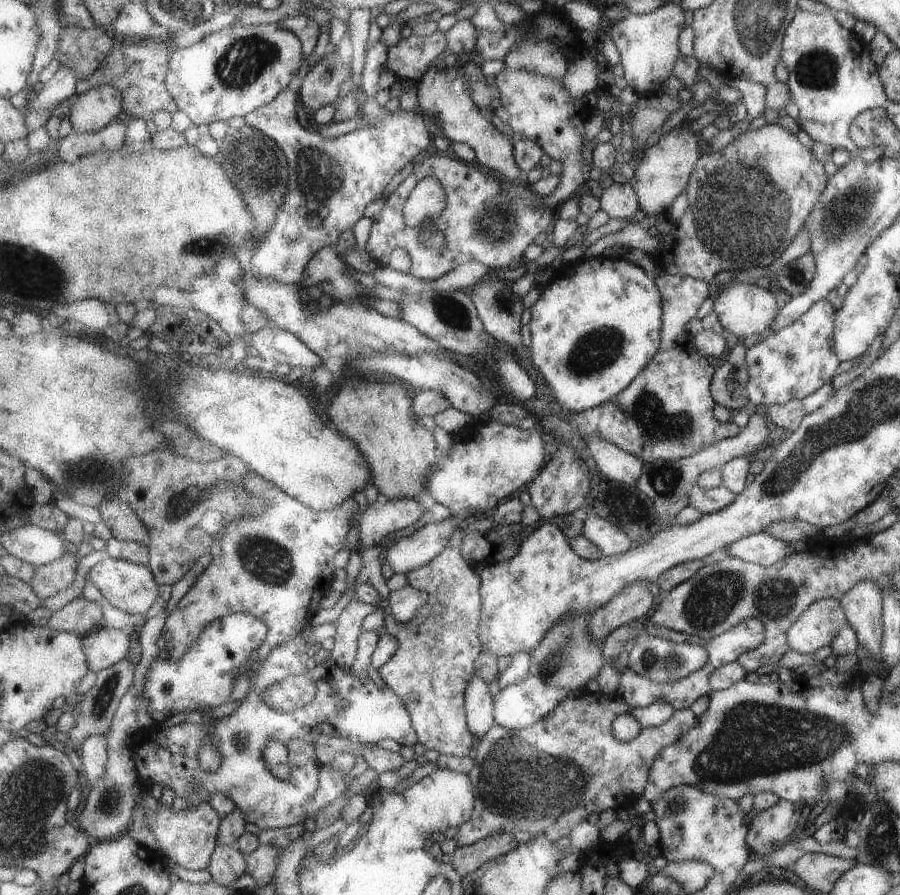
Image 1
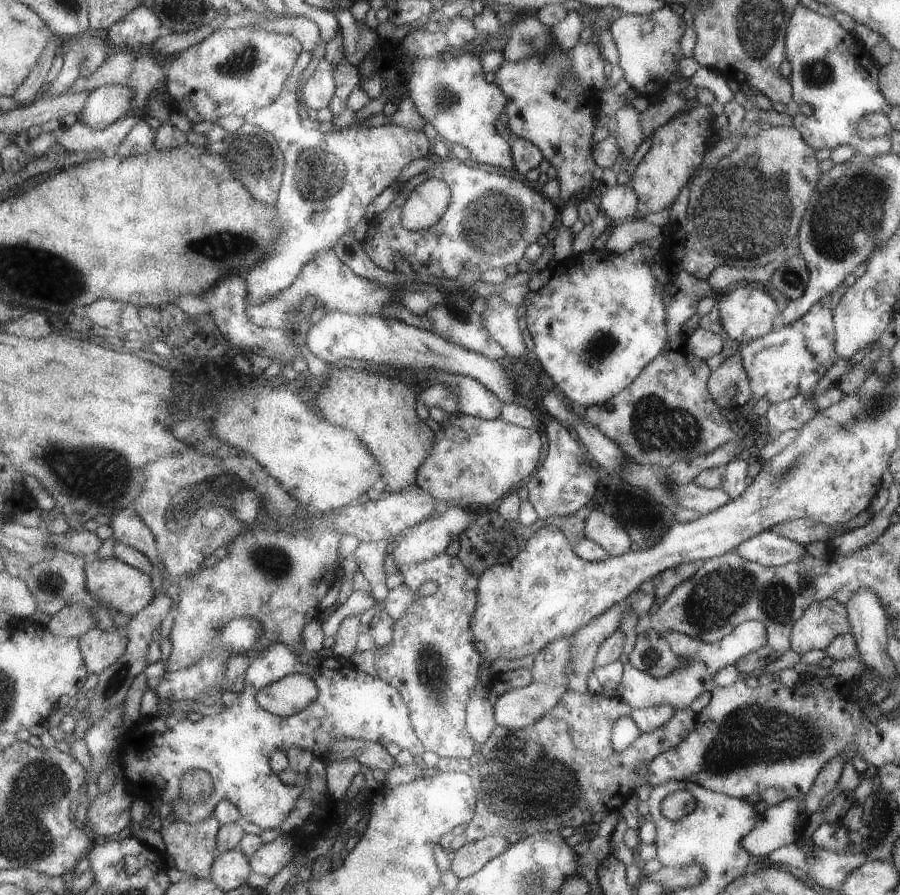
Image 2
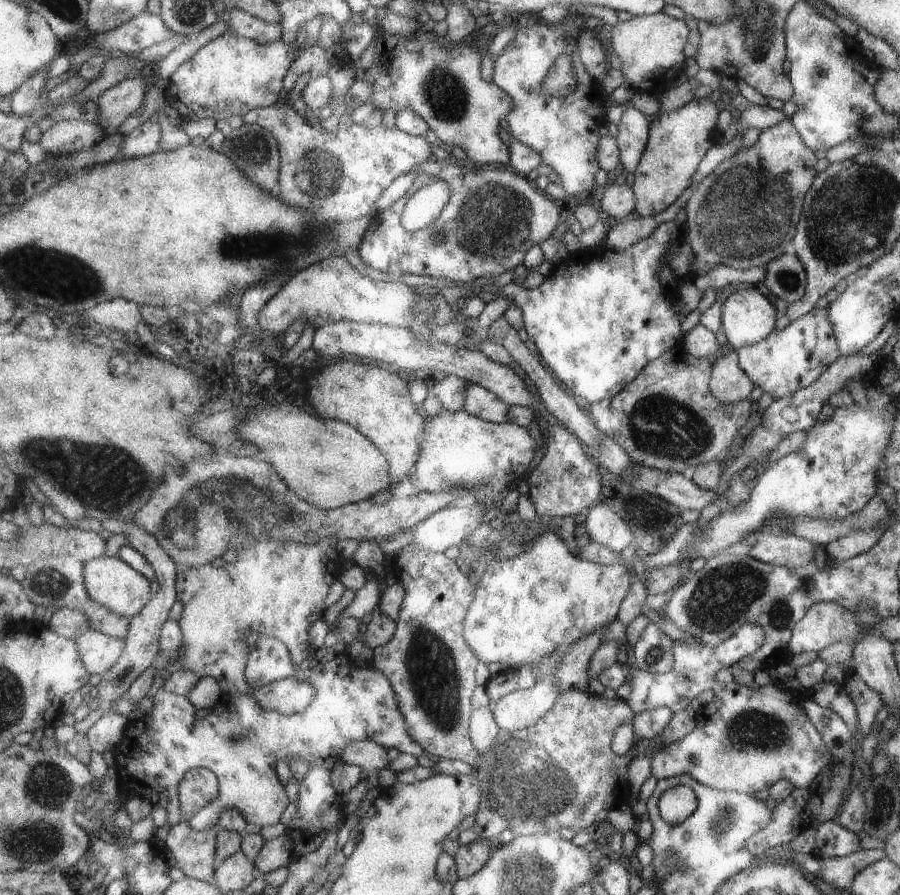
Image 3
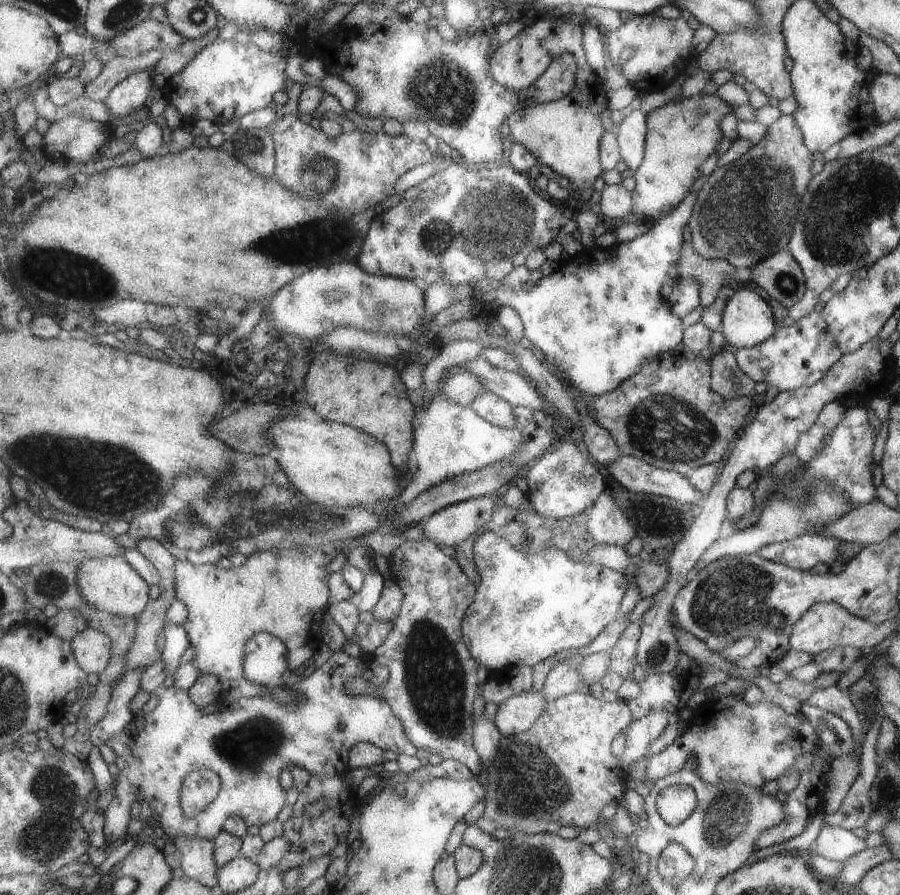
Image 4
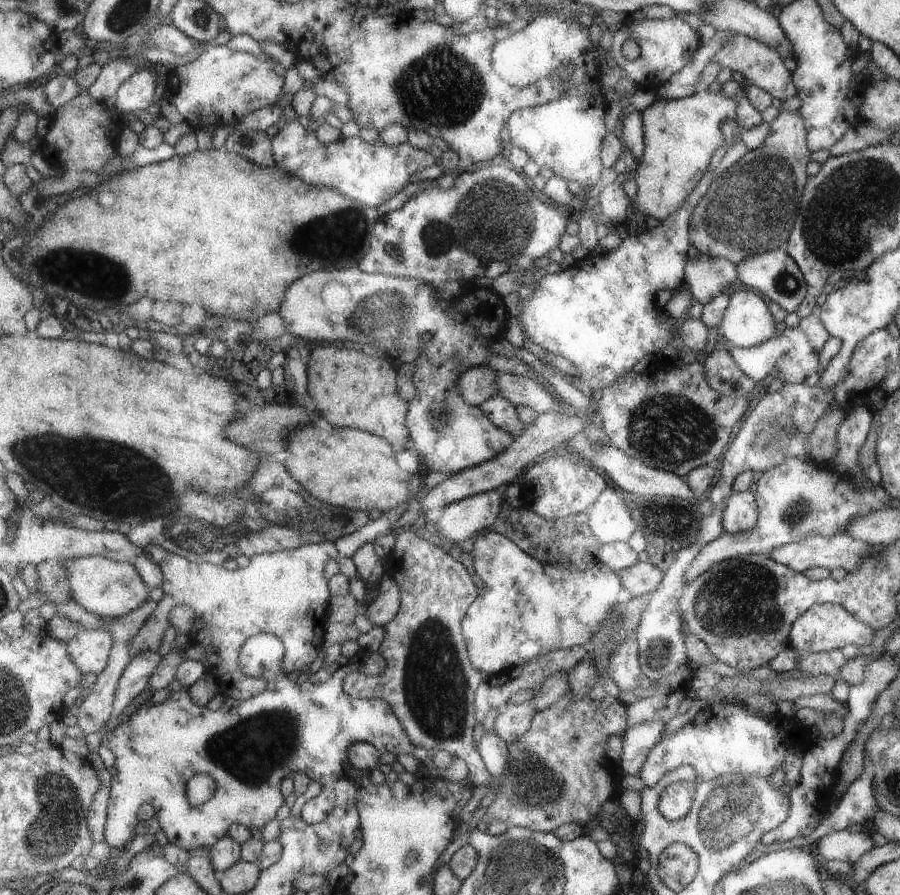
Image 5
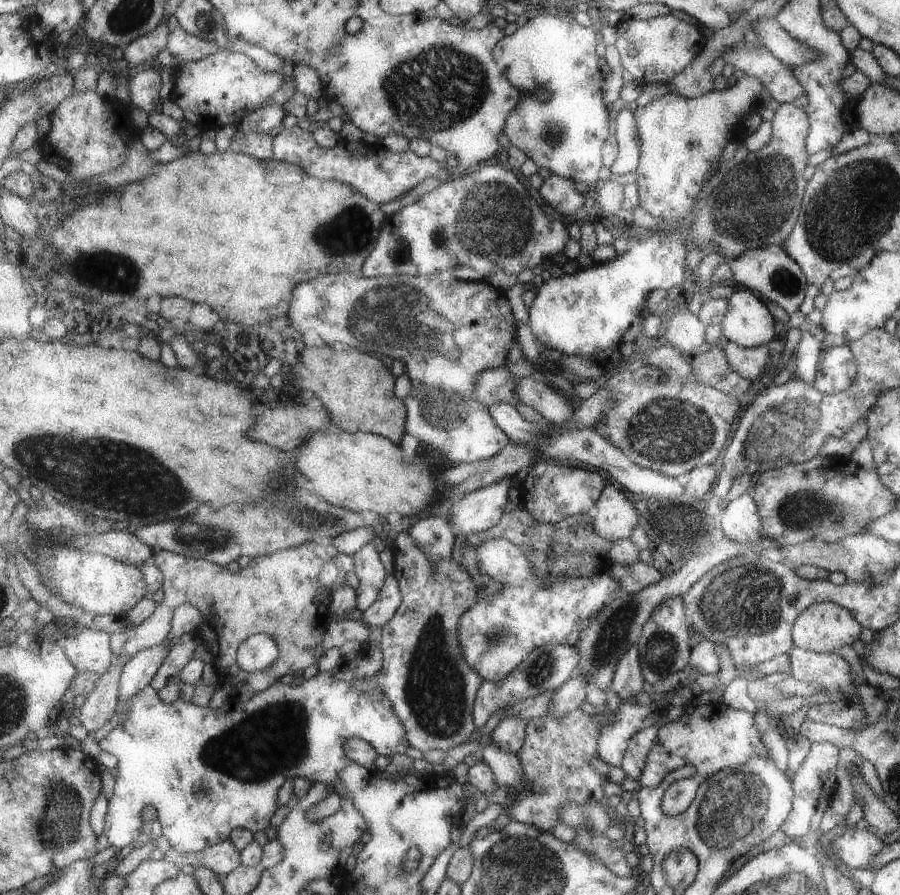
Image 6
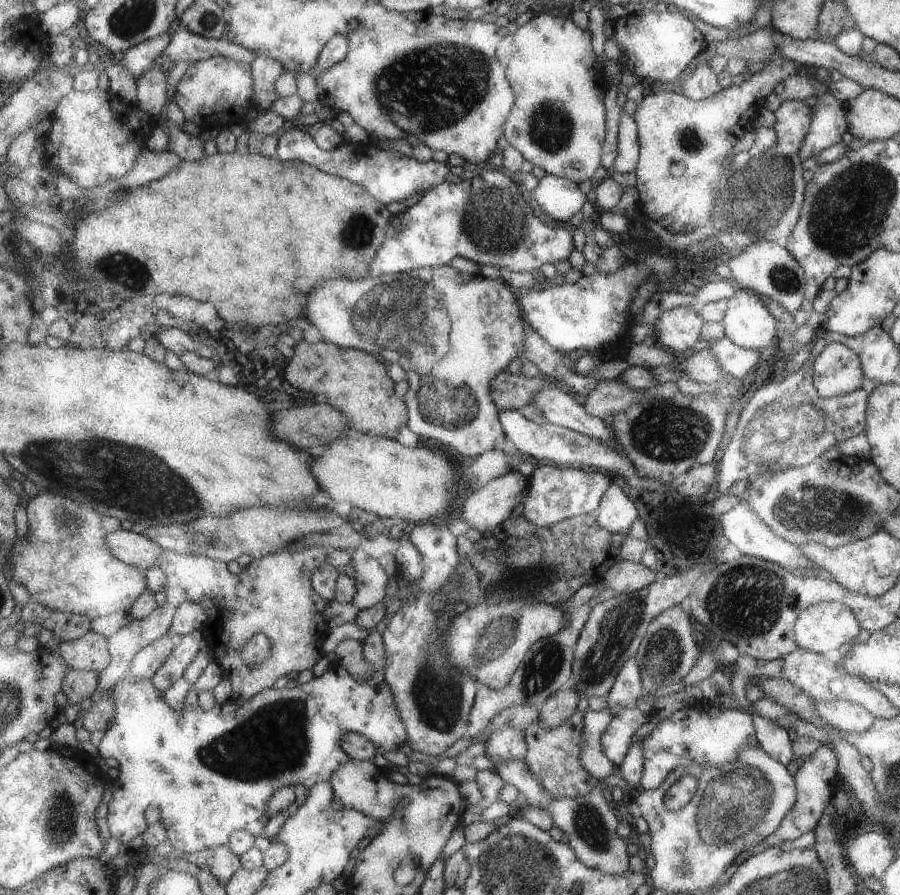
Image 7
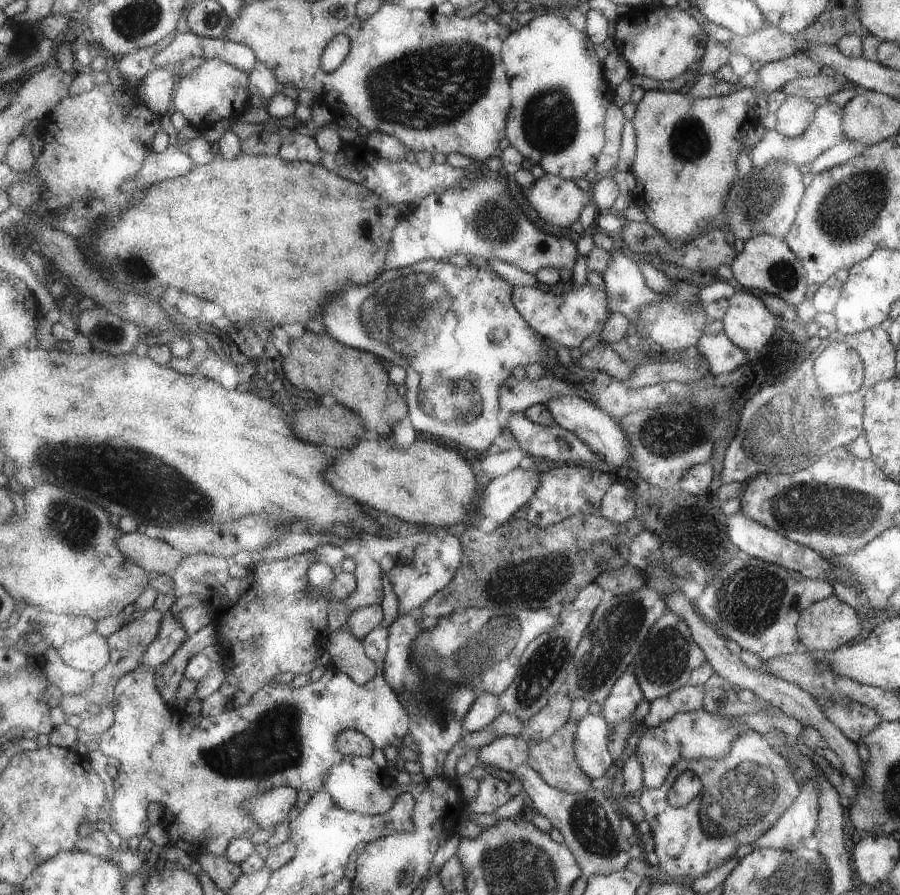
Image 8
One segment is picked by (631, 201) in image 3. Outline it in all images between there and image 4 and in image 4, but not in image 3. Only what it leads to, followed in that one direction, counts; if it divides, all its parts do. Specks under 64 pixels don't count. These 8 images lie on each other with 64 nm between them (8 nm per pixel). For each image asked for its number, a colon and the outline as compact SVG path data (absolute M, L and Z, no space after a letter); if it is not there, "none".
4: M611 184L601 190L601 202L597 206L601 216L629 220L633 218L633 208L635 208L635 194L629 192L623 184Z

